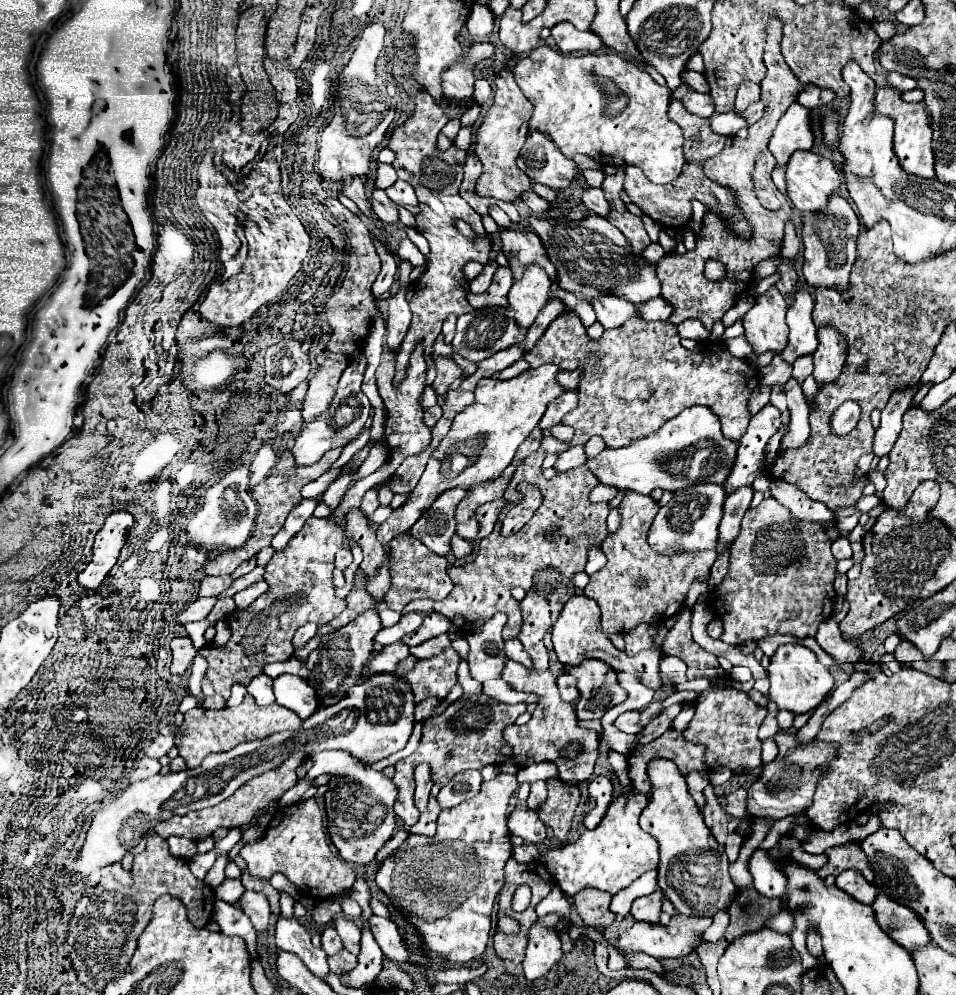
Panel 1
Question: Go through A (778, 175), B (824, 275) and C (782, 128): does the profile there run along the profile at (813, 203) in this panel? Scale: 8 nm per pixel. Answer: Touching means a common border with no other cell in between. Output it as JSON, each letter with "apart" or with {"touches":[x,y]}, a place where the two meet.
{"A":{"touches":[786,180]},"B":{"touches":[823,209]},"C":{"touches":[796,151]}}

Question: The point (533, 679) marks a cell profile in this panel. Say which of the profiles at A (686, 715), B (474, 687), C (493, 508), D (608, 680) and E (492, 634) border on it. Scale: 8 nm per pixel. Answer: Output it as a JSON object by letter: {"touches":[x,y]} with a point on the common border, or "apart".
{"A":"apart","B":"apart","C":"apart","D":{"touches":[575,711]},"E":{"touches":[502,668]}}

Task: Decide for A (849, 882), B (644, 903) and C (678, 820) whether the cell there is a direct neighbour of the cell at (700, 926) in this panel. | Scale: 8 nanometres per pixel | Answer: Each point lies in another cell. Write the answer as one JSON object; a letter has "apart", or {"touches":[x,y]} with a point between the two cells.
{"A":"apart","B":{"touches":[647,922]},"C":{"touches":[693,916]}}

